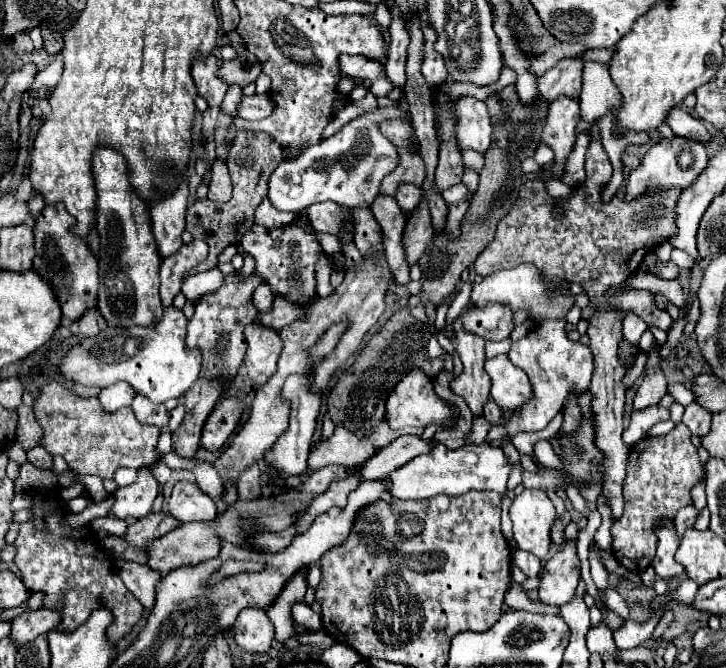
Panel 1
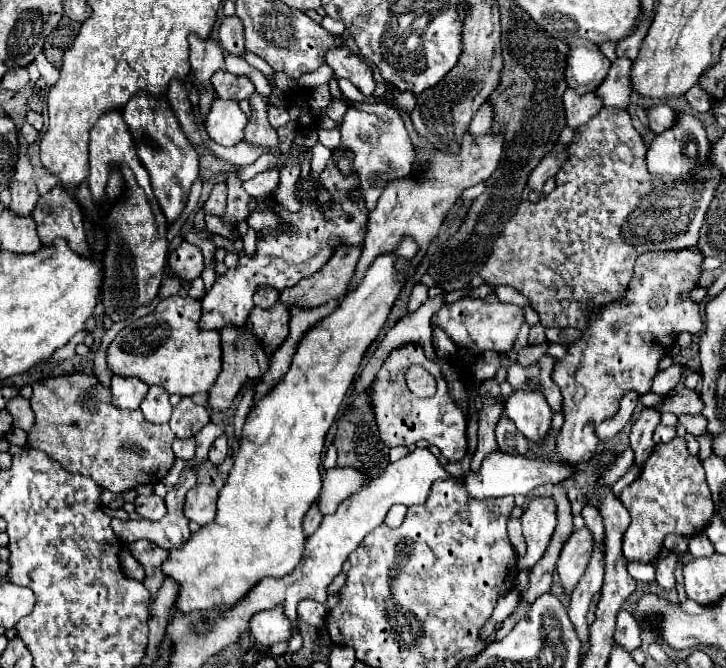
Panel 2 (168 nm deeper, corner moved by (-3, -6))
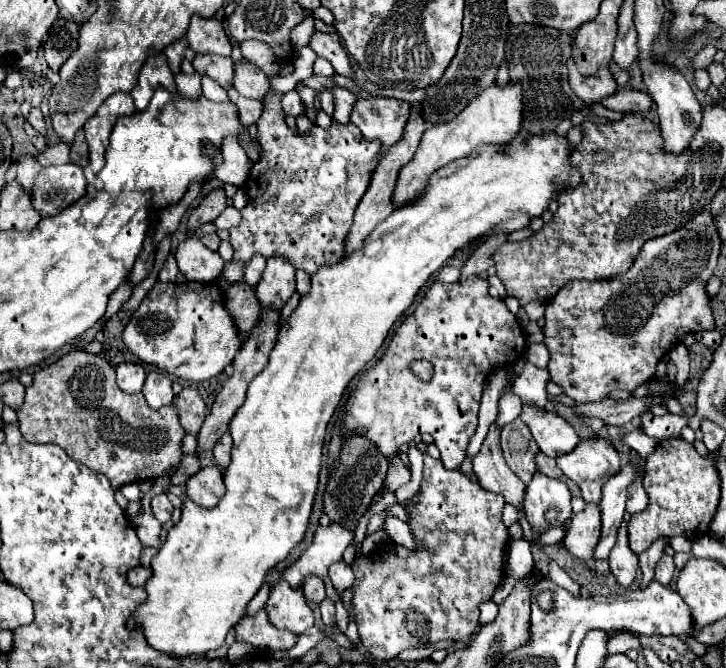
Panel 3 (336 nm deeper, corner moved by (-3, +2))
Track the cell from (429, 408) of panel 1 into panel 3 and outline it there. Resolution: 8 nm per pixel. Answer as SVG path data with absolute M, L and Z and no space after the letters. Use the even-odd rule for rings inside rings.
M468 276L466 280L444 284L436 282L426 292L422 304L408 316L402 326L392 336L380 362L362 374L356 388L344 406L344 418L340 422L342 440L352 434L364 434L376 444L376 448L392 460L400 452L402 444L408 444L418 434L428 432L440 450L440 460L446 468L458 468L466 456L466 446L470 436L478 428L478 408L488 374L496 368L504 368L524 358L526 338L516 320L516 316L506 308L506 304L488 294L488 282L480 276ZM426 358L434 364L432 380L418 380L412 372L412 362Z

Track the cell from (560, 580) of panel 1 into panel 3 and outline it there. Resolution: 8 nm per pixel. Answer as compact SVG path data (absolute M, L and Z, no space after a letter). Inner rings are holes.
M586 504L582 512L572 514L570 528L564 538L564 548L580 560L590 560L598 538L600 538L600 506Z

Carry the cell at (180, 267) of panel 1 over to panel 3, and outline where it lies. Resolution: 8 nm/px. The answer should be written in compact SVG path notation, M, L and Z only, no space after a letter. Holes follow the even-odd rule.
M186 238L176 250L180 272L192 282L212 282L220 276L224 260L218 252L208 250L198 238Z

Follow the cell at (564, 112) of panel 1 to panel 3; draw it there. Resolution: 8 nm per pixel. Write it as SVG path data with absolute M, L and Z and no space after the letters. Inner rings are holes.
M572 58L568 60L568 80L570 80L570 86L574 90L574 94L588 102L588 104L594 104L594 102L600 102L602 98L606 98L608 94L614 94L618 84L614 80L614 76L610 74L608 68L600 68L596 74L592 76L582 76L578 70L576 70L576 64L572 62Z

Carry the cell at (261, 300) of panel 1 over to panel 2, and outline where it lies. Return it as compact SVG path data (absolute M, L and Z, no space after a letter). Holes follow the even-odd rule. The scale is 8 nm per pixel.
M260 288L258 292L256 292L256 296L254 296L254 304L256 306L260 306L260 308L272 308L274 304L276 304L276 300L278 300L278 290L272 290L272 288Z

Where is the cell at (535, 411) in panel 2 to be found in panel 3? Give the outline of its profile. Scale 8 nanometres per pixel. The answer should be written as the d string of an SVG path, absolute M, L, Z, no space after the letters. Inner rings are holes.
M522 406L520 418L528 424L540 452L550 458L568 454L580 442L576 430L564 418L558 418L552 412L546 412L536 406Z

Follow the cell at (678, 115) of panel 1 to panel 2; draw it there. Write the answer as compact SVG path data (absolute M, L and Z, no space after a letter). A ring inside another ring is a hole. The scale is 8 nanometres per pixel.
M666 104L652 106L652 108L648 110L648 118L650 118L650 128L652 128L654 134L662 134L664 130L672 128L672 126L678 122L676 110L672 110L672 108L666 106Z

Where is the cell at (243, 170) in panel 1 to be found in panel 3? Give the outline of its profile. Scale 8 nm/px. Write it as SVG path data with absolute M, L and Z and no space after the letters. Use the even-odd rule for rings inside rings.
M242 58L240 62L234 64L234 88L246 96L246 98L254 98L260 100L266 92L268 92L268 76L250 60Z

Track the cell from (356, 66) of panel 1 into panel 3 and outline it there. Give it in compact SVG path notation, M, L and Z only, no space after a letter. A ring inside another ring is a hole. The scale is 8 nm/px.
M314 32L308 46L316 52L316 56L328 60L336 74L342 74L342 76L348 76L352 74L352 66L348 62L348 56L346 56L346 50L344 46L340 44L340 36L336 32L328 34L328 32Z

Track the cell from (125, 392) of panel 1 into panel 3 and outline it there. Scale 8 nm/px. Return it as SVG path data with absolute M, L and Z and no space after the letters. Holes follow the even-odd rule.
M122 362L116 368L116 376L118 376L118 386L120 390L128 392L128 394L136 394L142 390L144 380L146 380L146 370L140 364L128 364Z

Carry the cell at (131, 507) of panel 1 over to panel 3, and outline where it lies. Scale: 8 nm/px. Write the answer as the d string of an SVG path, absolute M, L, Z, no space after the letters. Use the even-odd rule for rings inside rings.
M158 494L152 498L152 512L162 524L172 518L172 504L170 504L166 494Z

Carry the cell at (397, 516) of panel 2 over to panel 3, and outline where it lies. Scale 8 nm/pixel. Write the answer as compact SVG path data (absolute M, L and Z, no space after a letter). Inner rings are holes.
M388 516L388 518L386 518L386 532L388 532L388 536L392 538L394 544L400 544L400 546L404 546L404 548L408 548L408 550L420 548L420 544L416 542L410 526L408 526L406 522L402 522L400 518Z

